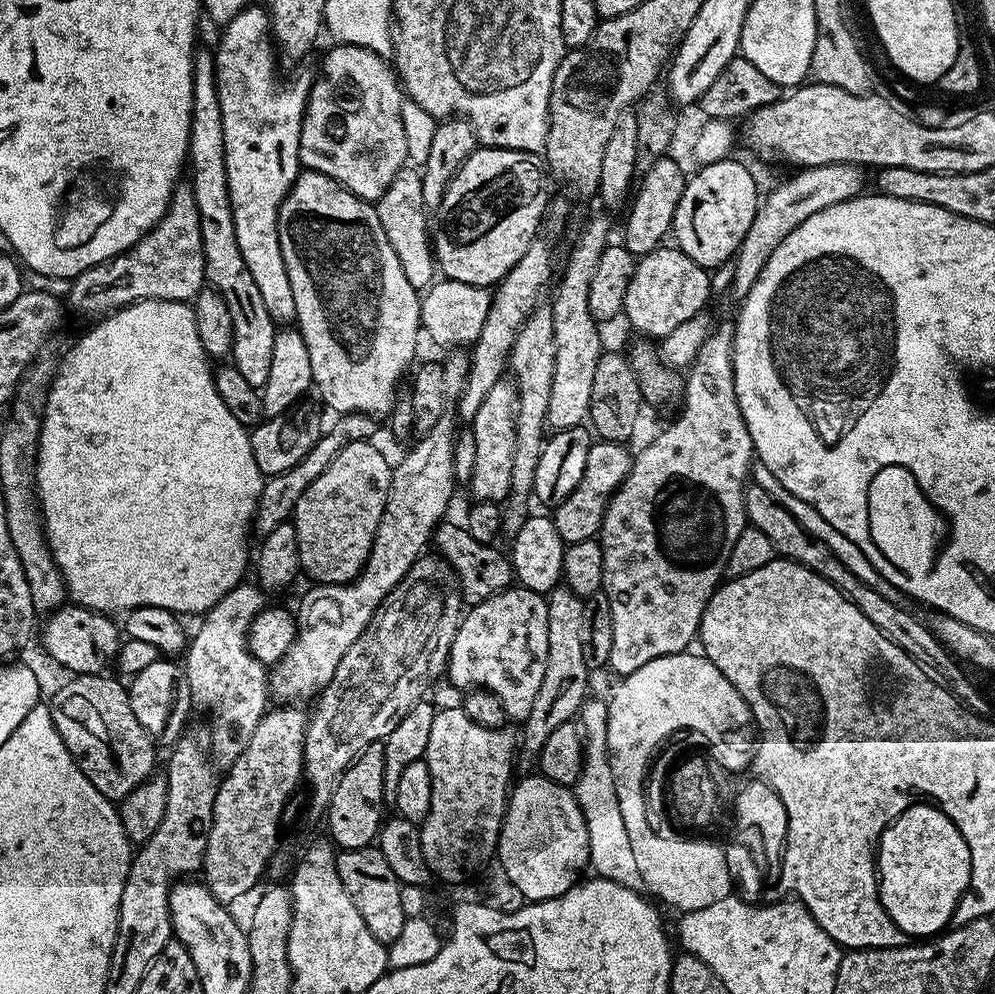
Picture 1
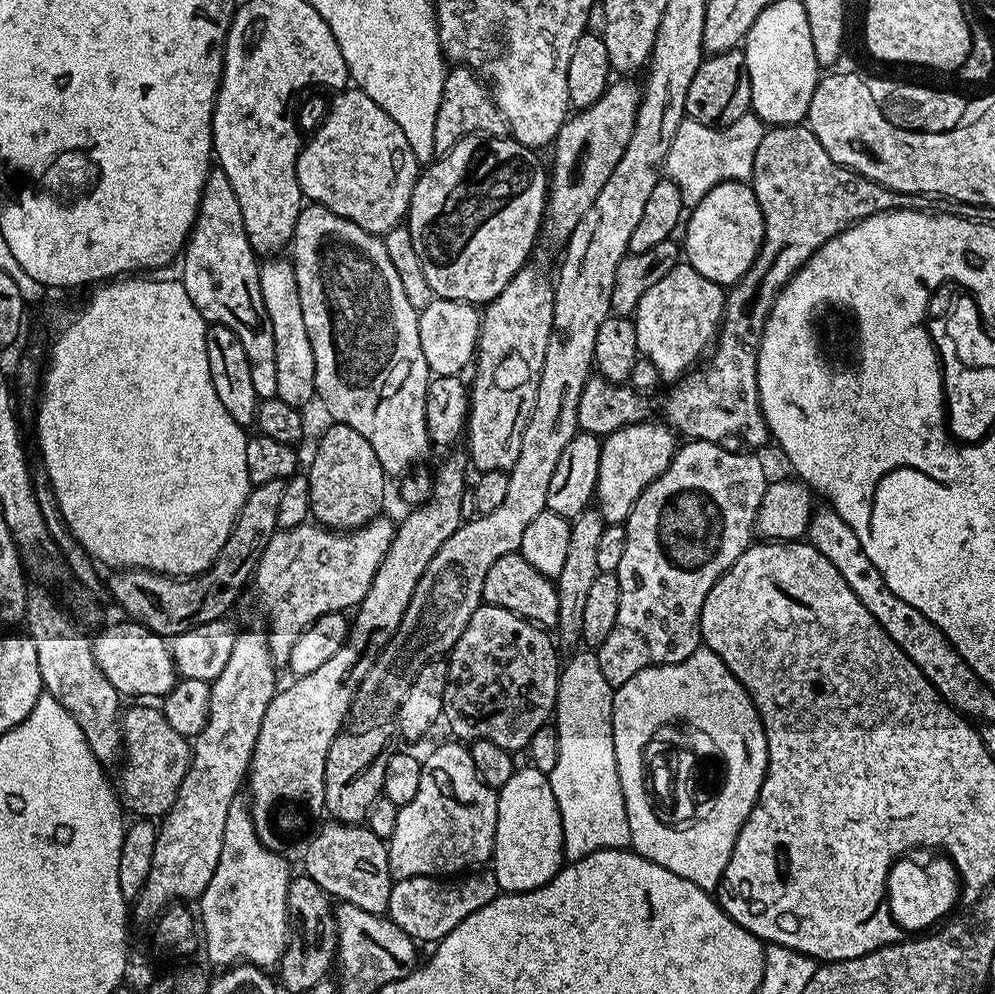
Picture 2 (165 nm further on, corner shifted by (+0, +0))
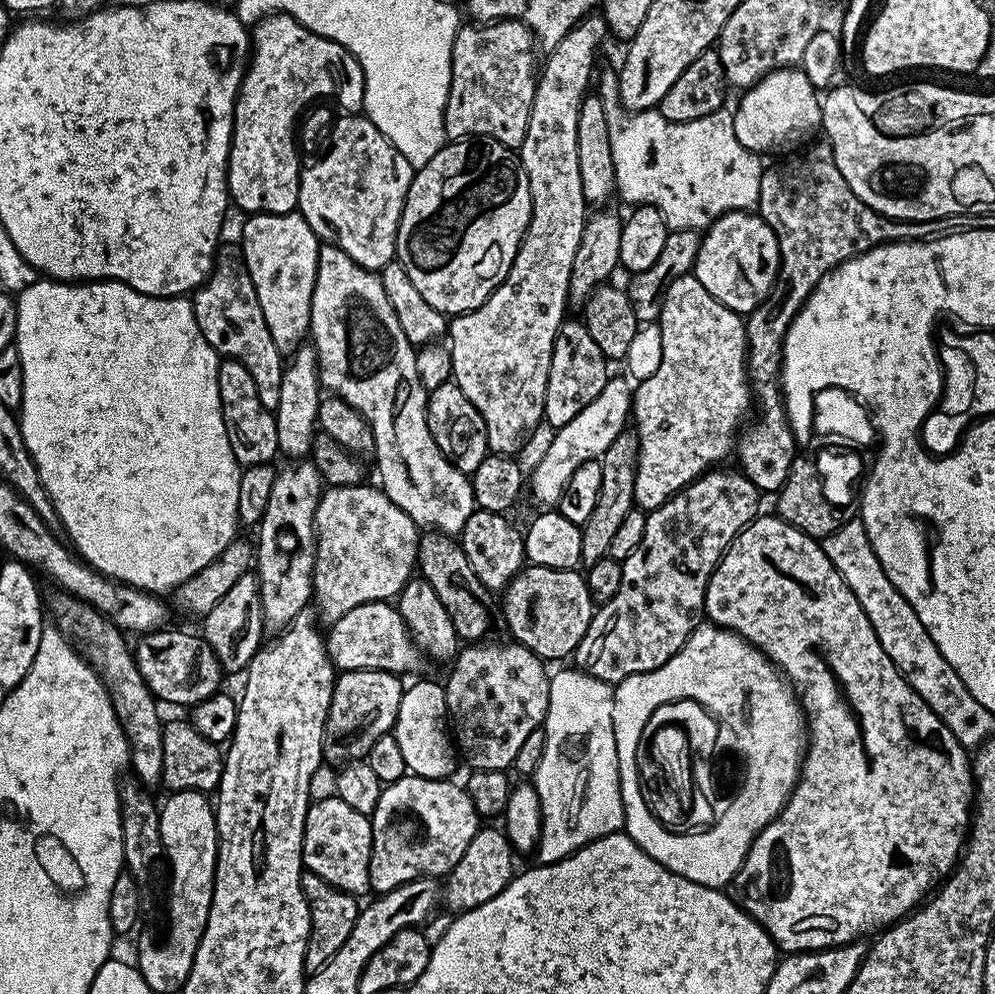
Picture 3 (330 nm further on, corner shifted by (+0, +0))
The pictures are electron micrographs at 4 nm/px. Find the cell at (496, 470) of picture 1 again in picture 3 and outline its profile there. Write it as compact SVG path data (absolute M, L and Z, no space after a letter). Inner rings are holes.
M585 15L562 38L562 42L558 42L558 46L551 48L545 60L543 57L530 110L530 122L526 126L526 138L518 149L520 165L526 170L530 182L530 226L504 283L493 290L482 306L453 316L446 324L446 340L452 350L452 380L460 387L462 394L474 402L478 414L482 414L482 422L486 422L489 449L502 456L516 454L527 442L528 435L544 420L546 382L550 374L554 338L566 319L564 307L570 304L570 274L574 266L574 254L578 254L578 242L582 242L586 219L582 174L578 174L578 110L590 92L588 83L592 80L592 67L596 64L596 47L600 39L608 35L608 24L603 15Z

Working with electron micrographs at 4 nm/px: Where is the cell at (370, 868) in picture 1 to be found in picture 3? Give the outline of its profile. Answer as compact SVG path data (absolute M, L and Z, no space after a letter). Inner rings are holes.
M335 794L313 799L308 805L304 837L302 838L303 867L326 878L332 886L357 898L370 889L370 858L372 857L372 821L358 814L354 806L342 802Z

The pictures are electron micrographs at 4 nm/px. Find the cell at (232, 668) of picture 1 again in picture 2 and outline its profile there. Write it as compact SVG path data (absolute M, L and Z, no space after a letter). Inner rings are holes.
M377 518L361 528L351 530L333 530L309 522L296 528L277 530L270 538L256 567L256 575L250 581L250 588L256 591L257 602L260 603L261 610L268 615L268 628L266 627L268 648L277 665L287 665L294 642L315 620L321 620L331 612L355 609L366 598L370 582L374 582L374 574L396 536L396 524L384 519Z

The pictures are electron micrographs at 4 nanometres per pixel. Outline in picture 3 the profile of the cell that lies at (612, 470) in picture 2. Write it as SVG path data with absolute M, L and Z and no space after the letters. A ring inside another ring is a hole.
M695 274L674 278L674 282L670 282L658 321L660 361L641 384L635 385L632 393L631 419L636 420L634 431L638 438L634 498L635 507L645 513L653 512L687 484L715 469L719 465L716 463L726 459L731 452L733 455L738 444L738 429L745 423L748 407L754 404L752 386L748 383L745 323L741 313L722 306L722 302L718 302L718 298L698 282Z

